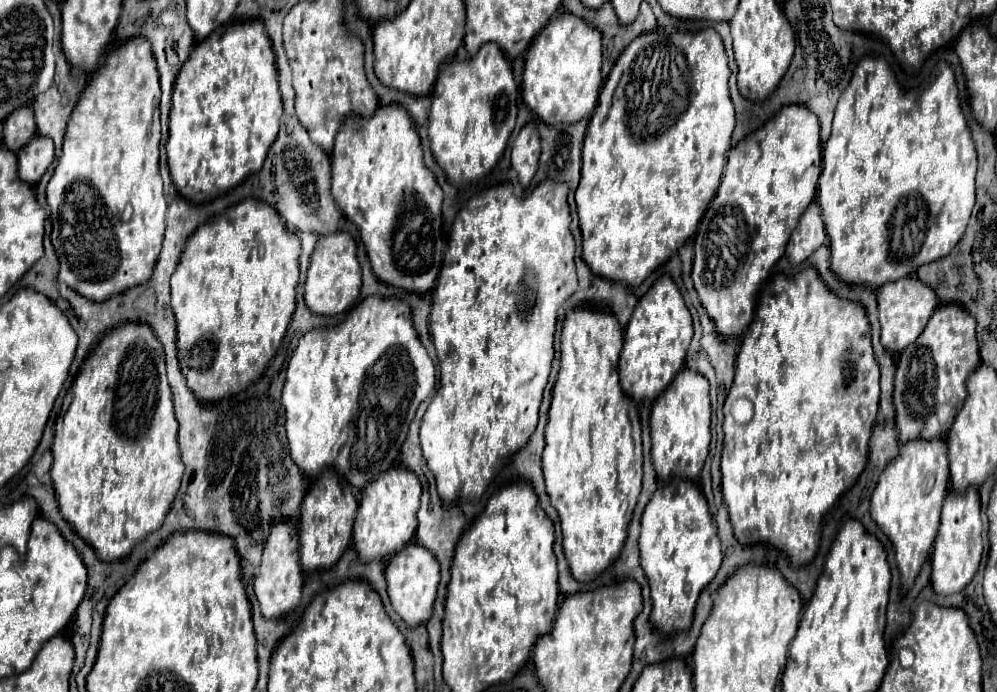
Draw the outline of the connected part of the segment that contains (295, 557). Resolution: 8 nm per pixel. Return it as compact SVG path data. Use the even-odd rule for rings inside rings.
M276 521L270 529L270 535L264 545L262 563L258 567L258 573L254 575L254 591L256 599L260 603L264 617L282 617L290 613L302 597L302 567L300 567L300 545L298 545L298 533L288 521Z

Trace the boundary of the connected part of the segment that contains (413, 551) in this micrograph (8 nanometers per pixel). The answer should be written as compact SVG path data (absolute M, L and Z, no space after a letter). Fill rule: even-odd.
M408 543L402 551L390 557L384 577L388 583L388 597L390 597L392 609L404 619L404 623L408 627L426 623L432 615L432 605L436 601L436 591L440 581L440 567L434 555L428 549L422 549L422 545Z

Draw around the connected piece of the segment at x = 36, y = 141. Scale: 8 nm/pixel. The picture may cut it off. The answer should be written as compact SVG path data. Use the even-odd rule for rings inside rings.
M34 135L18 151L18 177L30 185L38 183L48 165L54 161L54 143L48 137Z

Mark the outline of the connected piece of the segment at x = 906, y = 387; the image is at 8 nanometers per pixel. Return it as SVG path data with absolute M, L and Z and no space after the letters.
M948 303L940 305L930 317L922 335L910 343L898 359L898 371L894 381L894 405L896 405L896 427L900 431L900 443L910 439L946 439L946 433L966 399L966 379L980 365L978 341L976 341L976 321L960 305Z

